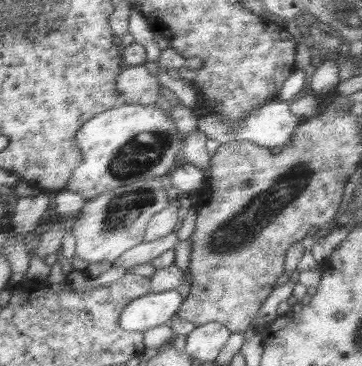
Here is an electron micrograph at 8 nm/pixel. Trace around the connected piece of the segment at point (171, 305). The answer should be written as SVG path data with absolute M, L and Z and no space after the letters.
M175 288L148 293L135 298L120 314L118 325L127 331L144 332L150 327L168 323L178 312L184 298Z

